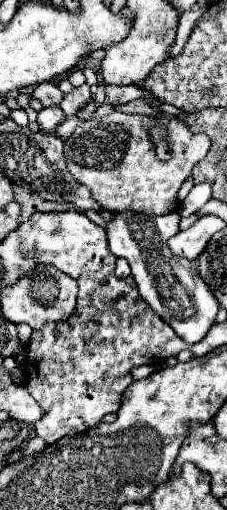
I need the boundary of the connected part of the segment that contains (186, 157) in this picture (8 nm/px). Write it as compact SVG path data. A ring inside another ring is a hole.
M120 111L100 119L92 117L82 121L64 141L64 157L72 177L90 189L100 207L112 213L132 209L148 215L166 215L180 185L192 173L192 167L206 157L208 149L208 135L192 133L176 117L164 117L162 121L156 121L146 115L128 115ZM156 123L166 127L164 139L172 151L168 161L160 161L156 157L156 145L150 139L150 131Z

